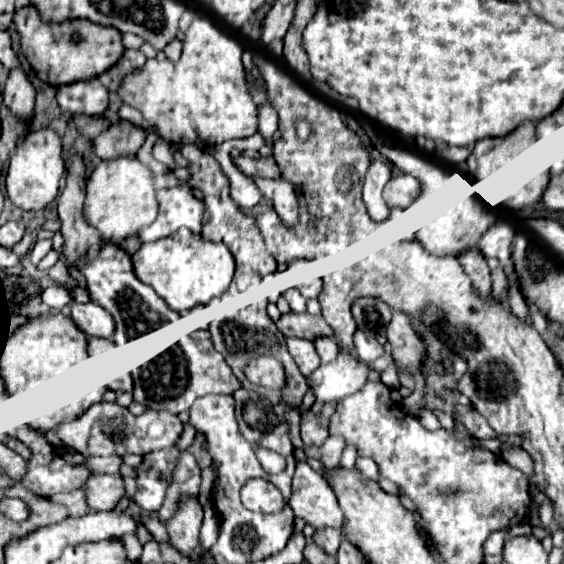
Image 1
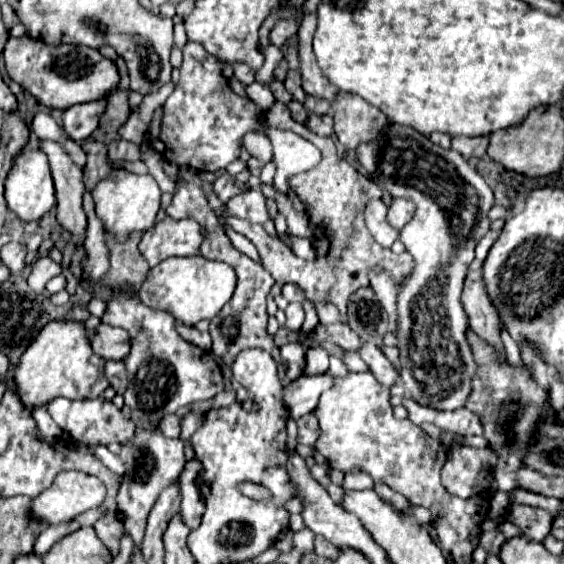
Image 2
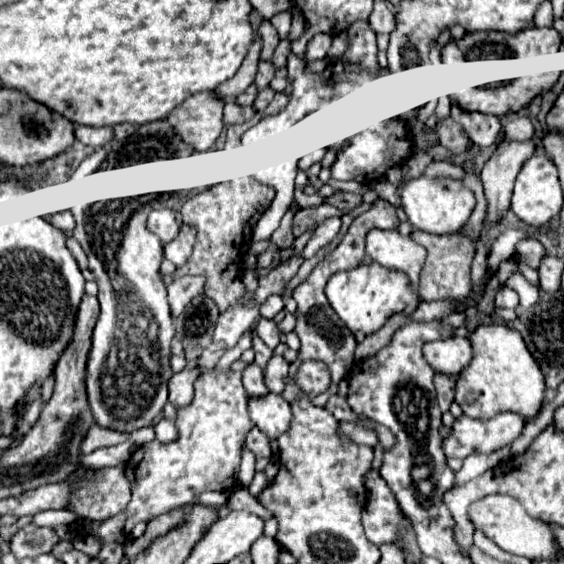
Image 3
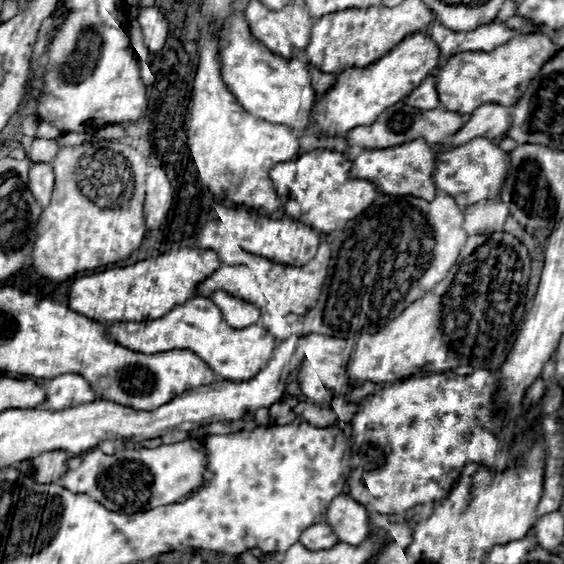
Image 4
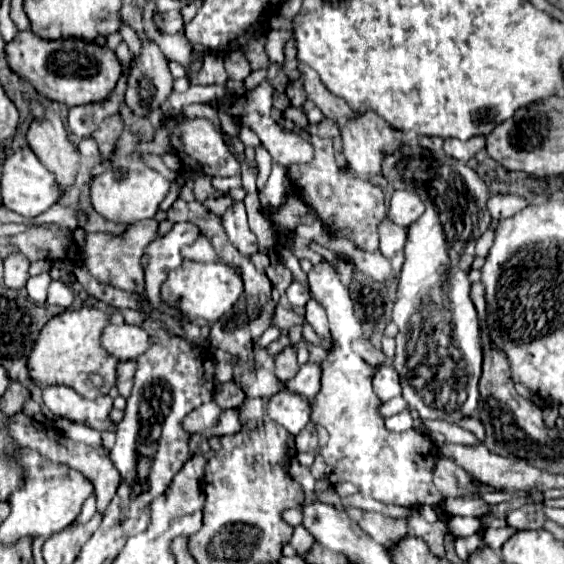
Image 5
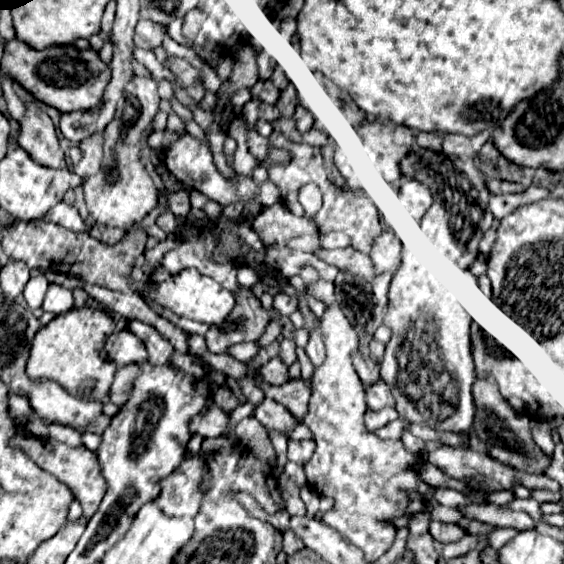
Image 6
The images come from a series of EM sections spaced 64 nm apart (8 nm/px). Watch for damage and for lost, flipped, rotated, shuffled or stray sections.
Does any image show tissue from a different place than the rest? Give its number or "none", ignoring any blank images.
4

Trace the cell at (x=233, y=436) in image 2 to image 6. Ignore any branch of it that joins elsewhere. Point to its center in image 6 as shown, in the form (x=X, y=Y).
(x=229, y=547)

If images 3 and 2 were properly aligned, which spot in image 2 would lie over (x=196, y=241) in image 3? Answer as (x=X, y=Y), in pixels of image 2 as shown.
(x=370, y=225)

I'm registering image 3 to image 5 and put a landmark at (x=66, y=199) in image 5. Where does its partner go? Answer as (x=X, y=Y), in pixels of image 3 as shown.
(x=498, y=206)

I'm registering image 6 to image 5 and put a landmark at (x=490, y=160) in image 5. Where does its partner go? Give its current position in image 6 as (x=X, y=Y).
(x=497, y=154)

